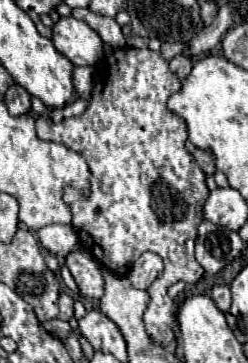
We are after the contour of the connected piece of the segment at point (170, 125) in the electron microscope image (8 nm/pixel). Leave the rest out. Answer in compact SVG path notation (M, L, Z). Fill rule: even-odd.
M113 49L95 65L95 89L87 111L81 117L69 117L61 123L49 123L45 117L37 119L37 137L43 141L61 143L77 153L81 153L91 167L91 195L83 199L75 189L67 189L65 201L73 211L73 227L83 243L83 249L91 253L105 269L115 275L125 275L127 269L145 251L155 251L163 263L165 271L149 287L149 307L143 313L145 331L155 343L171 343L173 315L177 311L167 289L177 283L197 283L203 275L203 267L193 257L193 245L197 239L197 225L203 221L203 203L209 195L205 185L205 173L195 163L193 155L185 149L187 125L181 117L175 117L167 109L167 97L181 89L181 81L169 71L169 63L151 49Z

